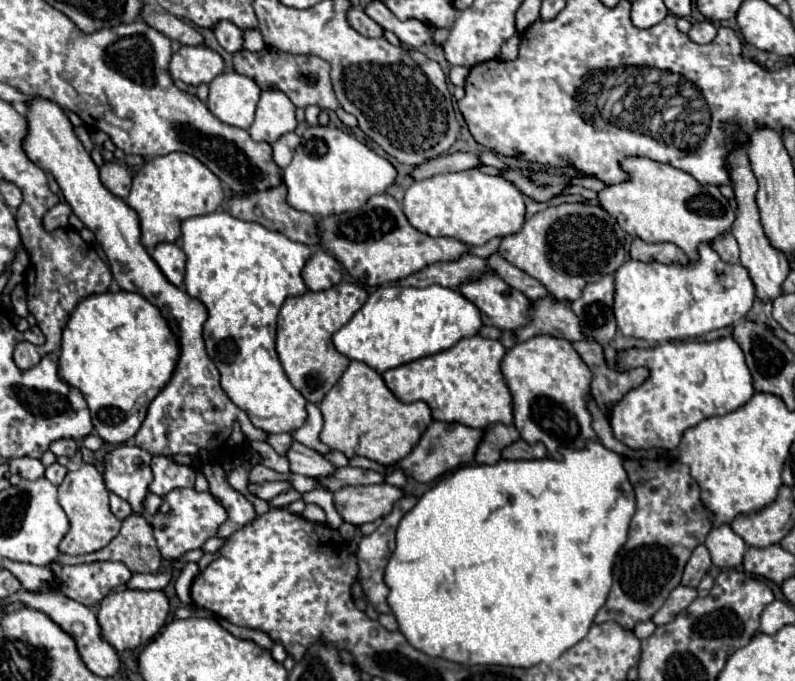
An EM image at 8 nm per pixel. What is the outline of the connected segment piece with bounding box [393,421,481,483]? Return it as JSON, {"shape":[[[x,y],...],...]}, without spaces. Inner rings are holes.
{"shape":[[[433,421],[427,431],[423,433],[421,441],[415,445],[415,449],[401,461],[397,461],[393,467],[405,471],[411,479],[421,483],[431,483],[433,479],[441,477],[443,473],[463,465],[473,463],[473,451],[477,449],[477,439],[481,439],[481,429],[465,427],[461,423],[441,423]]]}

